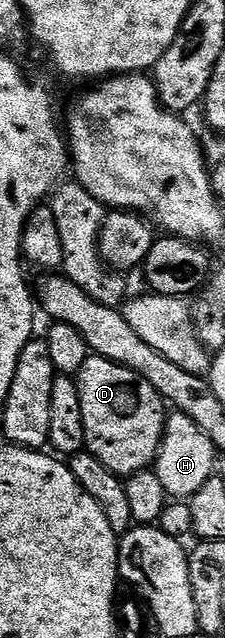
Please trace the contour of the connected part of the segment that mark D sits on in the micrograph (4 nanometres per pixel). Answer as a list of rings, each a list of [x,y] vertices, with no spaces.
[[[94,355],[88,356],[77,380],[81,415],[85,419],[86,452],[101,459],[109,471],[124,479],[150,470],[159,456],[163,428],[169,416],[163,396],[141,375],[129,371],[129,367]]]

